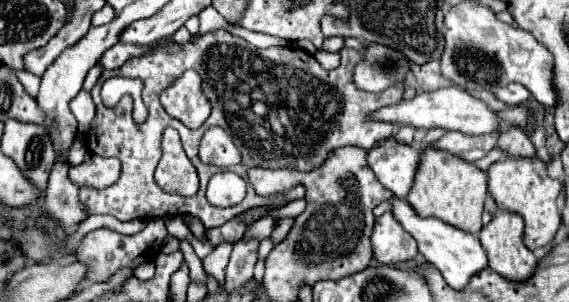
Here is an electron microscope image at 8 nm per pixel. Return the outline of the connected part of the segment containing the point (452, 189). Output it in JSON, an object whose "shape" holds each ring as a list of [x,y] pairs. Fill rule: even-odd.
{"shape":[[[426,148],[420,160],[420,172],[416,174],[416,184],[408,194],[408,204],[422,218],[438,218],[454,228],[476,234],[482,228],[482,208],[486,198],[486,174],[474,164],[460,160],[448,152],[436,148]]]}

